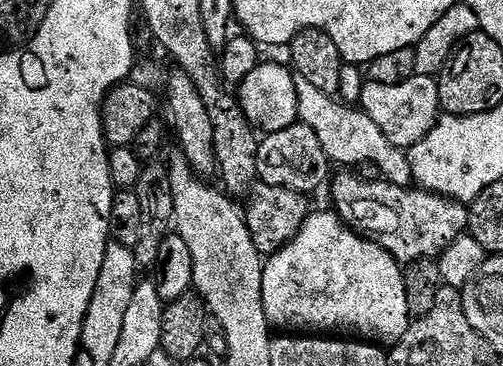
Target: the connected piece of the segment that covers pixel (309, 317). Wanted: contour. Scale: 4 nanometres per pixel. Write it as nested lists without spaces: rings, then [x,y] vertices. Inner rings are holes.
[[[310,213],[308,220],[303,224],[303,228],[289,243],[283,247],[278,254],[268,255],[267,261],[263,266],[263,308],[267,312],[267,320],[270,327],[279,329],[281,332],[337,332],[333,330],[350,330],[350,335],[360,335],[362,339],[368,340],[373,344],[396,344],[401,341],[403,335],[409,331],[411,325],[411,315],[407,308],[407,292],[405,291],[405,276],[402,263],[390,256],[379,244],[362,238],[361,235],[349,229],[336,213],[329,214]]]

